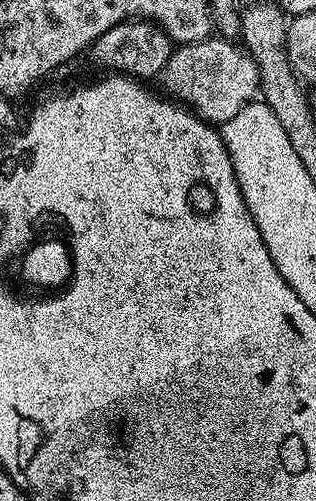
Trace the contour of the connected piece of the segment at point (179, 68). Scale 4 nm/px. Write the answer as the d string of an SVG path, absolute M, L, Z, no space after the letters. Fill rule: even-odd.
M217 35L190 45L177 45L159 74L160 81L162 85L160 88L172 100L192 109L197 116L202 117L214 127L220 127L226 121L235 119L235 115L239 115L239 111L243 111L243 107L250 104L258 96L261 87L261 76L249 50L232 40L222 39Z

